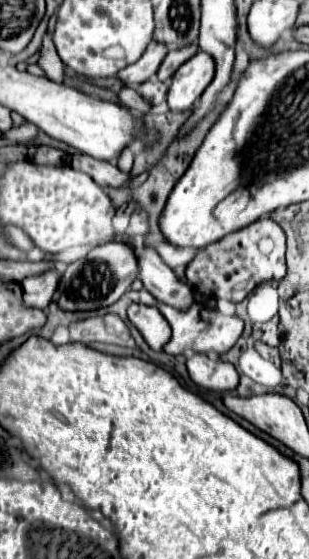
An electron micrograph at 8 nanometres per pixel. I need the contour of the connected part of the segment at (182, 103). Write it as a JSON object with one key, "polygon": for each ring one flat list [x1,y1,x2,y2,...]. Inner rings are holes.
{"polygon":[[199,51,195,57,183,63,173,75,173,83,169,87,167,95,169,109,171,111,191,109,191,105,201,97,205,87,213,81,213,75,215,75,215,61,203,51]]}

